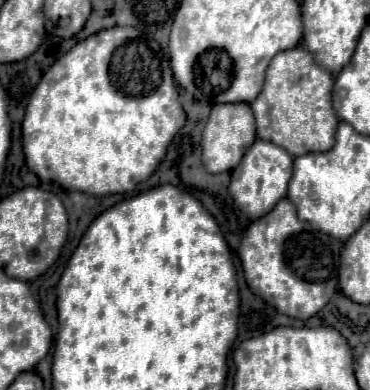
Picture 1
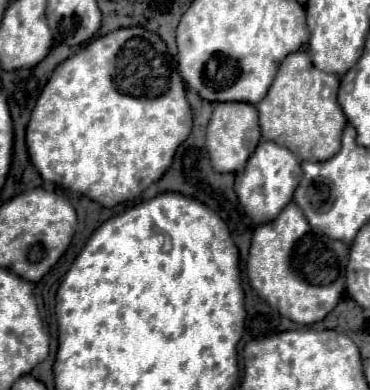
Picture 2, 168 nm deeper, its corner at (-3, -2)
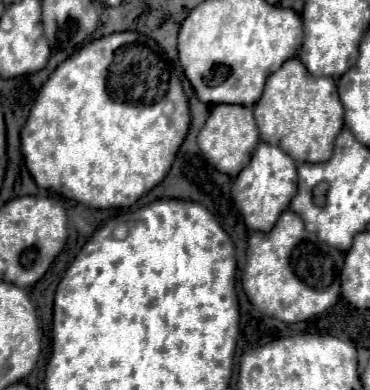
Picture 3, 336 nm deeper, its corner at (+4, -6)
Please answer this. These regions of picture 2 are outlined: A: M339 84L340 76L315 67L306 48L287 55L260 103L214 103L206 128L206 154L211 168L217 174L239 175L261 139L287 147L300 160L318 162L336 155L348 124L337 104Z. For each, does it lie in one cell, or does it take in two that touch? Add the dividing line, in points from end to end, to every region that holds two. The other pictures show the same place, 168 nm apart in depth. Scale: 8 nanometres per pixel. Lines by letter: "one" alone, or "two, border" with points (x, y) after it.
A: two, border (255, 105), (258, 122), (261, 138)

